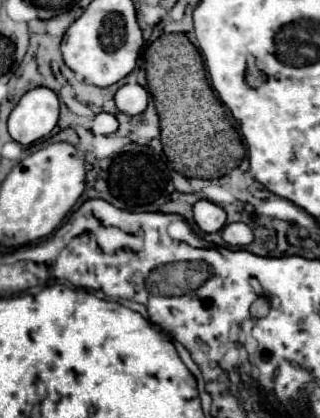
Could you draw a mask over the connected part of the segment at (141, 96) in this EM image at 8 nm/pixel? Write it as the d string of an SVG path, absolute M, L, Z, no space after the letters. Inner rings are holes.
M126 83L122 85L116 95L114 95L114 103L118 107L118 111L134 117L134 115L140 115L146 111L146 105L148 105L148 93L142 85L138 83Z

